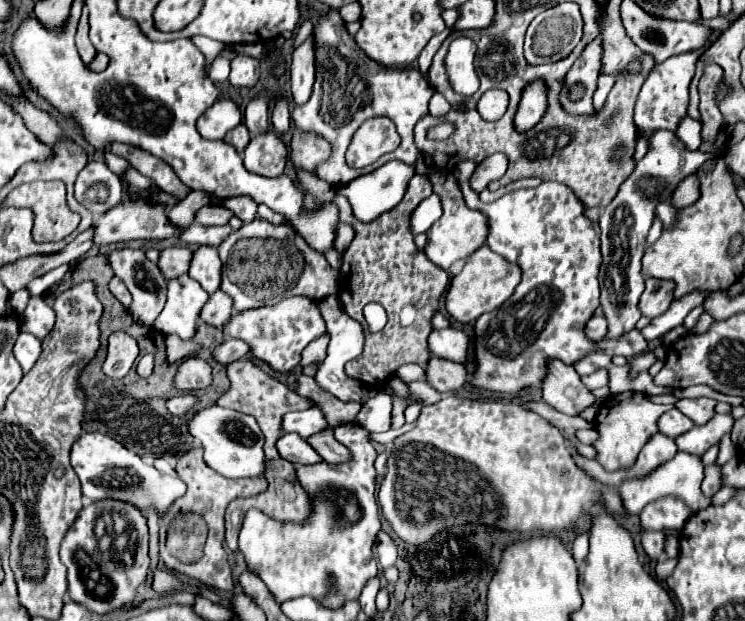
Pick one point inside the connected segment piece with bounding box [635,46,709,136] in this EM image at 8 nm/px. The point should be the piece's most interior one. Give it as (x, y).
(663, 100)

